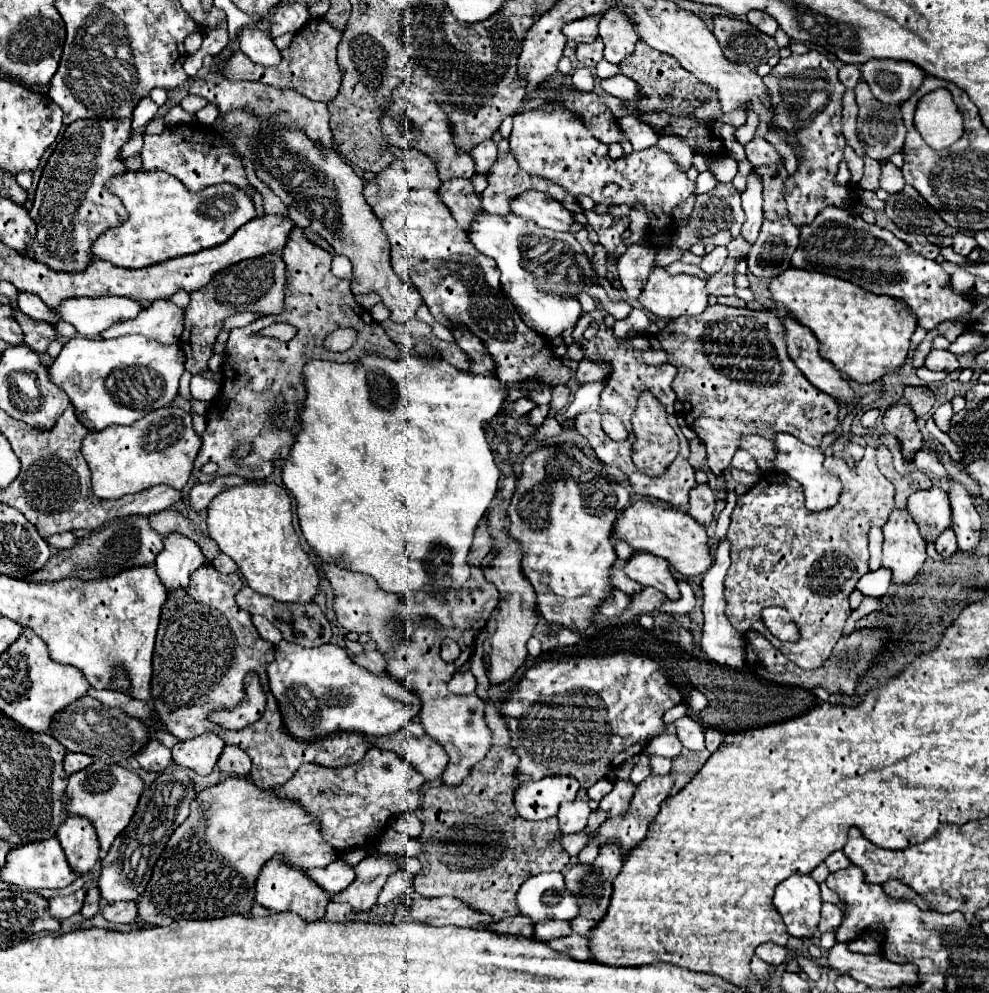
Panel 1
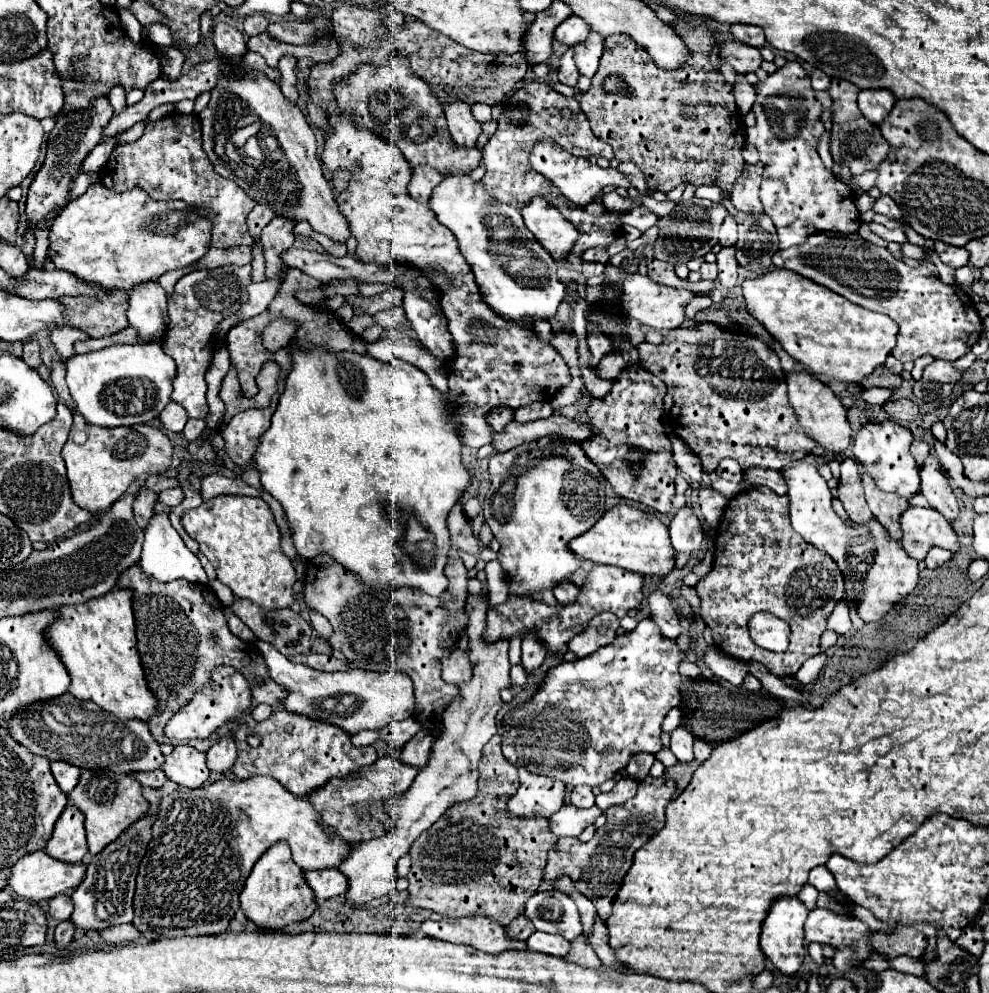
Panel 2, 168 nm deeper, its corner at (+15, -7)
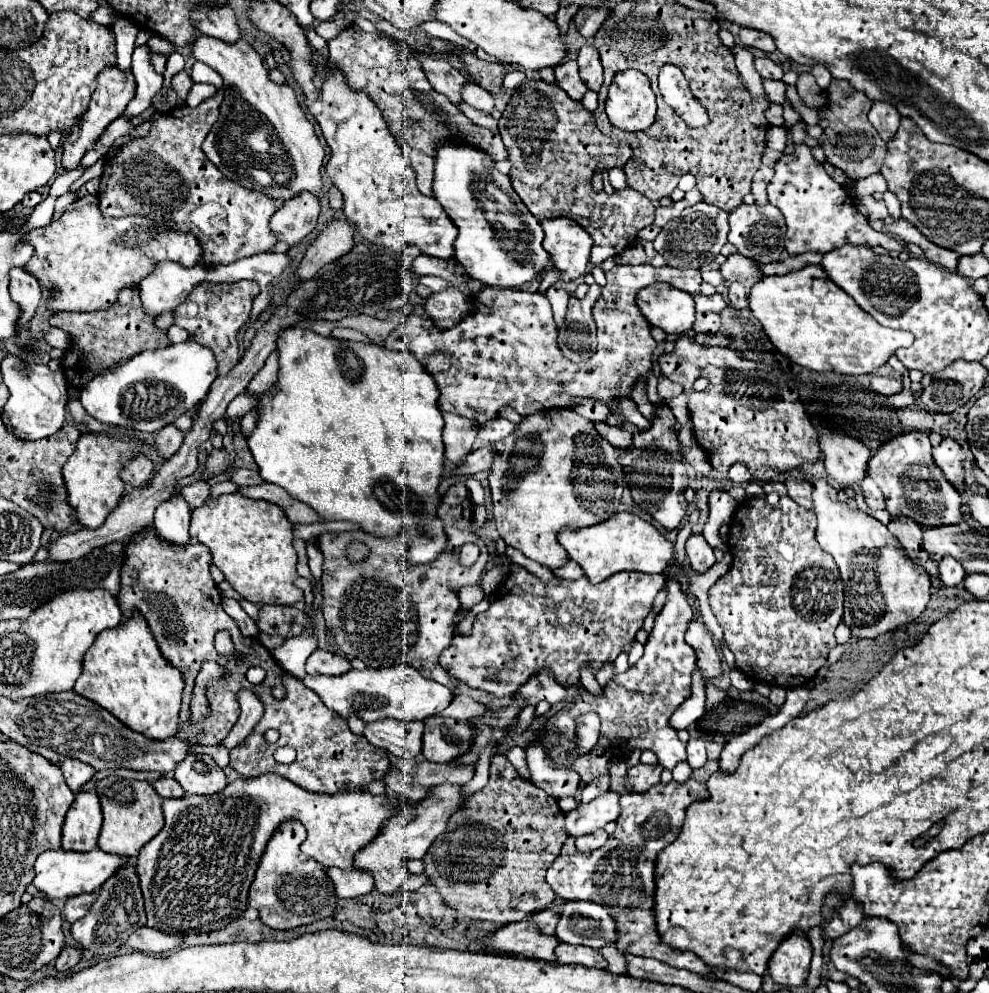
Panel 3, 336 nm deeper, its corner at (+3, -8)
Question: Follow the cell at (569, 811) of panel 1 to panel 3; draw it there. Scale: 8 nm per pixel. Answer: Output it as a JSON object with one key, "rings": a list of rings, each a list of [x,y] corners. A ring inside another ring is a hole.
{"rings":[[[607,792],[589,804],[579,804],[575,810],[565,814],[565,828],[569,836],[579,838],[595,830],[605,828],[619,816],[619,794]]]}

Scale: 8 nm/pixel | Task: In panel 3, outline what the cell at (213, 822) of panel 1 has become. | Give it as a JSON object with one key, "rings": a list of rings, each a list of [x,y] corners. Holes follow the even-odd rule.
{"rings":[[[263,774],[257,778],[239,778],[227,784],[225,790],[211,796],[185,796],[163,800],[165,826],[153,842],[149,842],[139,858],[137,872],[145,898],[147,926],[165,934],[197,934],[225,928],[229,922],[243,916],[247,910],[247,892],[255,878],[255,870],[261,862],[265,846],[273,836],[273,830],[287,820],[299,820],[307,828],[307,838],[301,844],[305,856],[319,862],[323,868],[351,868],[355,854],[365,848],[379,832],[381,822],[397,810],[389,808],[387,796],[371,796],[367,790],[341,792],[341,794],[313,794],[295,786],[287,778],[277,774]]]}

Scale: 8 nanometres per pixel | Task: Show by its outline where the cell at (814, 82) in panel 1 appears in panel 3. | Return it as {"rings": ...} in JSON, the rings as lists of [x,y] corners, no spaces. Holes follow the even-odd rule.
{"rings":[[[799,120],[791,128],[785,128],[787,136],[793,142],[793,152],[785,154],[775,162],[775,176],[767,186],[769,202],[781,210],[787,224],[785,250],[789,256],[799,256],[805,252],[829,252],[843,244],[865,244],[865,246],[883,246],[887,250],[903,252],[905,244],[877,232],[871,228],[869,220],[855,208],[855,202],[849,200],[847,190],[827,176],[823,164],[813,158],[811,148],[805,144],[807,130],[805,122]]]}

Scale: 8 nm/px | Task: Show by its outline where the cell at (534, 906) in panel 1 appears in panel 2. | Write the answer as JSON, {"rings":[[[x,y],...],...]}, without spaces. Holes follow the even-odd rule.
{"rings":[[[561,891],[535,893],[525,905],[525,915],[537,931],[557,933],[567,941],[573,941],[583,933],[577,905]]]}

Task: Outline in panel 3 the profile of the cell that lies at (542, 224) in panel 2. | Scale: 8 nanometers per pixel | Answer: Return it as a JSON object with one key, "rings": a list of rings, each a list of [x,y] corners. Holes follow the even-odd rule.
{"rings":[[[551,218],[541,226],[545,232],[543,246],[551,254],[553,266],[561,270],[563,280],[569,282],[585,274],[593,246],[587,230],[571,218]]]}

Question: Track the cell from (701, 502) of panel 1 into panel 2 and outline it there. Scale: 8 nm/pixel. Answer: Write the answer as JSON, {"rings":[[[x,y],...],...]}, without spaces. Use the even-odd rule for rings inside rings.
{"rings":[[[683,507],[677,511],[669,525],[669,535],[673,549],[677,553],[693,553],[703,545],[703,531],[697,515],[691,507]]]}

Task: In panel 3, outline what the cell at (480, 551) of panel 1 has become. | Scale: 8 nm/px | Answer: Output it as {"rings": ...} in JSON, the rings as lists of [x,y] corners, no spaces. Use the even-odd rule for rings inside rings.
{"rings":[[[463,482],[453,484],[439,506],[439,516],[443,518],[443,526],[447,532],[447,550],[431,564],[423,564],[423,566],[413,566],[407,562],[407,554],[399,544],[395,544],[395,540],[383,540],[383,538],[375,538],[371,534],[365,534],[361,530],[357,532],[341,532],[341,534],[323,534],[321,536],[321,550],[325,556],[323,562],[323,616],[327,622],[327,628],[331,630],[331,634],[335,636],[335,642],[339,646],[341,652],[345,652],[349,658],[359,658],[363,660],[369,668],[389,668],[401,662],[409,662],[415,670],[423,670],[425,676],[433,678],[439,684],[445,684],[451,692],[455,692],[459,688],[459,682],[455,678],[451,678],[441,666],[439,666],[439,654],[443,648],[447,648],[455,636],[455,622],[453,618],[457,616],[457,612],[461,610],[461,600],[459,600],[459,588],[463,586],[475,586],[481,582],[483,572],[485,572],[485,564],[489,560],[489,552],[485,542],[473,534],[473,530],[469,528],[473,522],[473,502],[469,498],[469,490]],[[351,542],[363,542],[369,548],[369,556],[361,562],[351,562],[347,558],[347,546]],[[473,542],[479,546],[481,556],[477,560],[475,566],[461,566],[459,564],[459,552],[461,546]]]}

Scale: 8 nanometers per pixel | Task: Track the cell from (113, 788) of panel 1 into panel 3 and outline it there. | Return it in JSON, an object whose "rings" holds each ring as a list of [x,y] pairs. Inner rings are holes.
{"rings":[[[107,776],[103,780],[97,780],[95,792],[103,808],[103,828],[99,834],[99,848],[109,854],[137,858],[139,850],[163,828],[163,810],[161,810],[163,798],[153,790],[149,782],[119,776]]]}

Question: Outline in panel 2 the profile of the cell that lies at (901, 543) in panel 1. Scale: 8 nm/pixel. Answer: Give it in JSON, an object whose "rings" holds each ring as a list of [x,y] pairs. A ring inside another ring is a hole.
{"rings":[[[797,463],[795,467],[783,471],[789,487],[791,499],[791,525],[793,529],[813,547],[823,549],[839,567],[845,579],[843,601],[847,607],[855,605],[857,615],[869,623],[879,621],[885,613],[889,613],[897,603],[901,603],[907,595],[911,595],[919,583],[917,561],[913,561],[899,541],[893,541],[877,521],[869,523],[851,523],[843,521],[833,505],[831,491],[827,481],[819,475],[817,467],[811,463]]]}

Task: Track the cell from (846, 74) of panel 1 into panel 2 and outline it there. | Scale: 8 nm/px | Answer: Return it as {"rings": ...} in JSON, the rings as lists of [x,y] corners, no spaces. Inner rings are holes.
{"rings":[[[813,69],[813,73],[811,73],[811,87],[815,91],[825,91],[829,87],[829,83],[831,83],[831,79],[821,69]]]}

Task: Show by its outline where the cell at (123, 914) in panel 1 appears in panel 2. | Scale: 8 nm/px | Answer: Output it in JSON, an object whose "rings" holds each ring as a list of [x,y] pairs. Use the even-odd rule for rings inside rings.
{"rings":[[[115,925],[113,929],[105,929],[105,933],[101,933],[101,937],[111,943],[111,945],[121,945],[121,943],[131,943],[135,939],[139,939],[143,933],[135,927],[135,925]]]}

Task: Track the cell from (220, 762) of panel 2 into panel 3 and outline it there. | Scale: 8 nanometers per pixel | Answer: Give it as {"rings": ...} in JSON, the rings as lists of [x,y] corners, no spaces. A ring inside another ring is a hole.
{"rings":[[[241,690],[237,700],[239,700],[239,704],[241,704],[241,716],[239,716],[237,724],[231,728],[229,736],[223,740],[223,746],[227,746],[229,750],[235,748],[235,746],[241,746],[241,744],[247,740],[247,736],[251,734],[253,726],[255,726],[255,724],[261,720],[261,716],[263,716],[263,704],[261,704],[261,700],[259,700],[253,692]]]}

